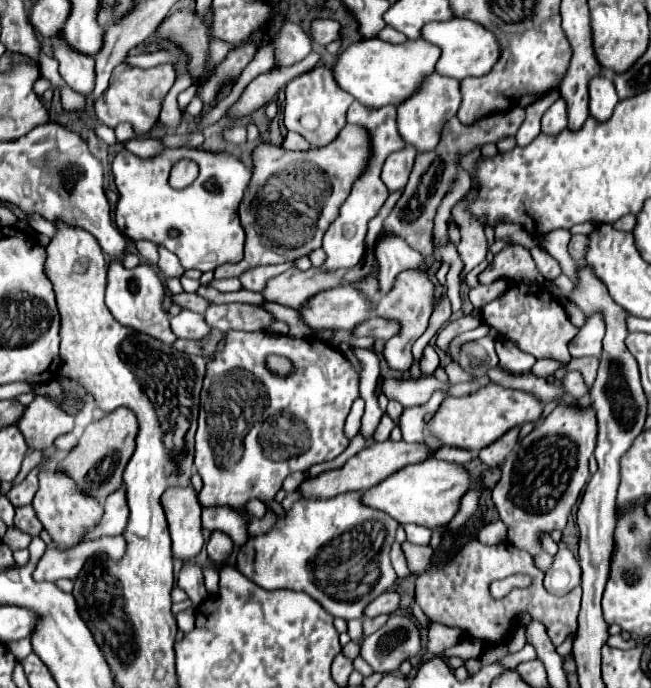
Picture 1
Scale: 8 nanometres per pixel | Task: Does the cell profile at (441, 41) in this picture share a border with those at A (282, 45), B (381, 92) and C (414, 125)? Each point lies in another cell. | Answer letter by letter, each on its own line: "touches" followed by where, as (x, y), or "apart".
A: apart
B: touches (436, 46)
C: touches (448, 76)

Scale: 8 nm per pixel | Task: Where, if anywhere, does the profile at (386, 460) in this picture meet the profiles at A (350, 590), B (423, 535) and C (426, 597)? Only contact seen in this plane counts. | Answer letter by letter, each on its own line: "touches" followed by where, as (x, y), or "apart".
A: touches (334, 495)
B: apart
C: apart

